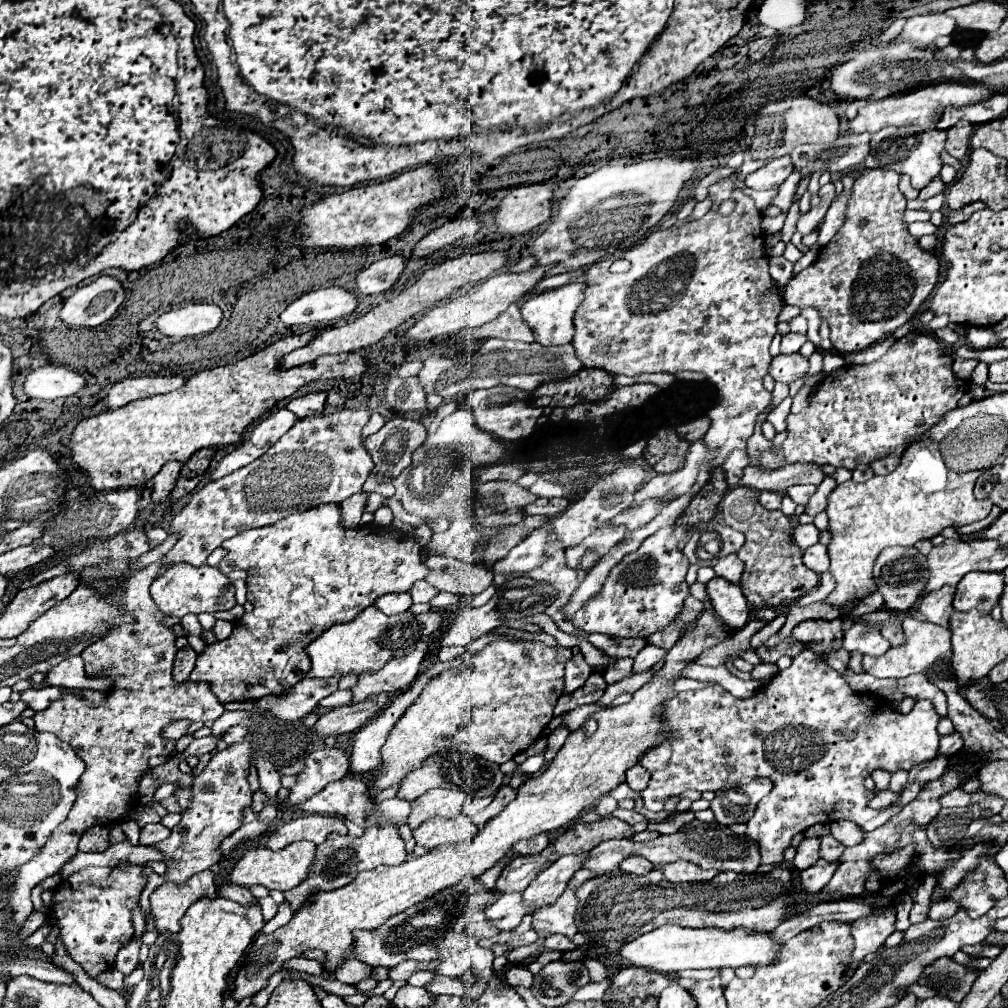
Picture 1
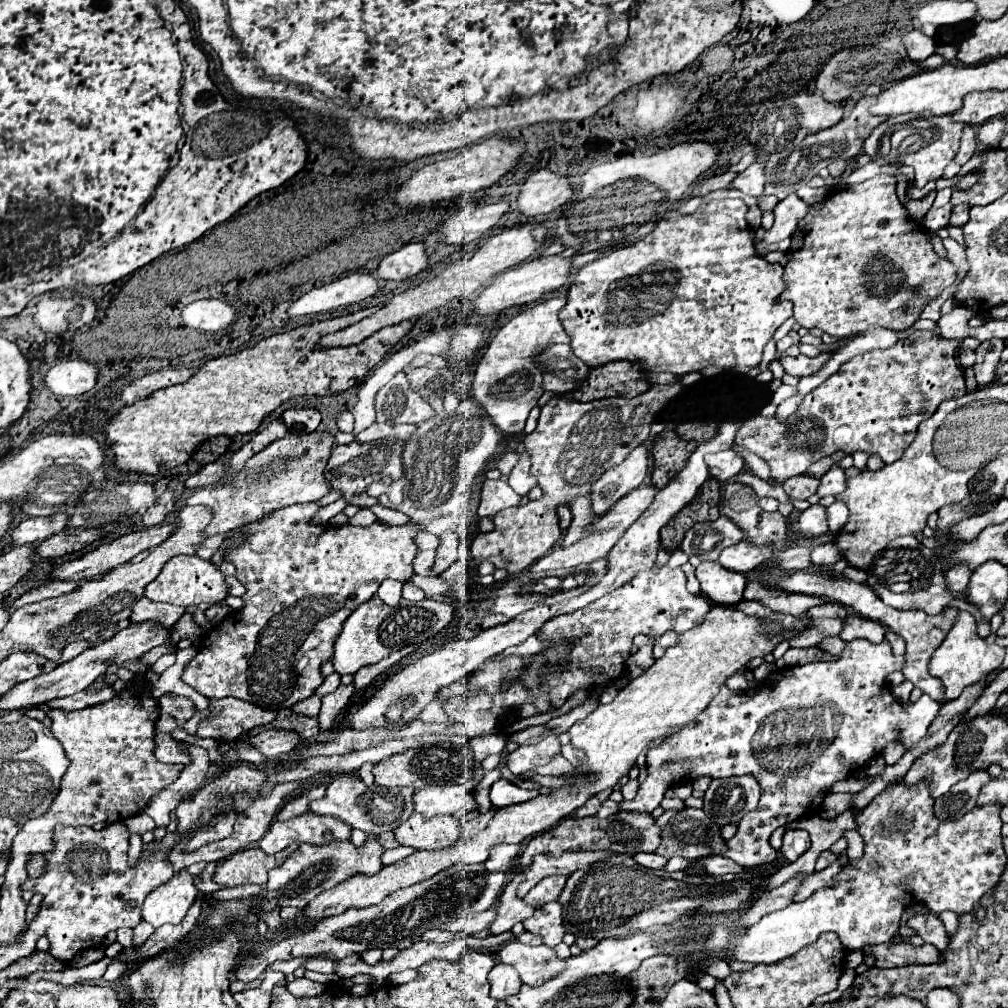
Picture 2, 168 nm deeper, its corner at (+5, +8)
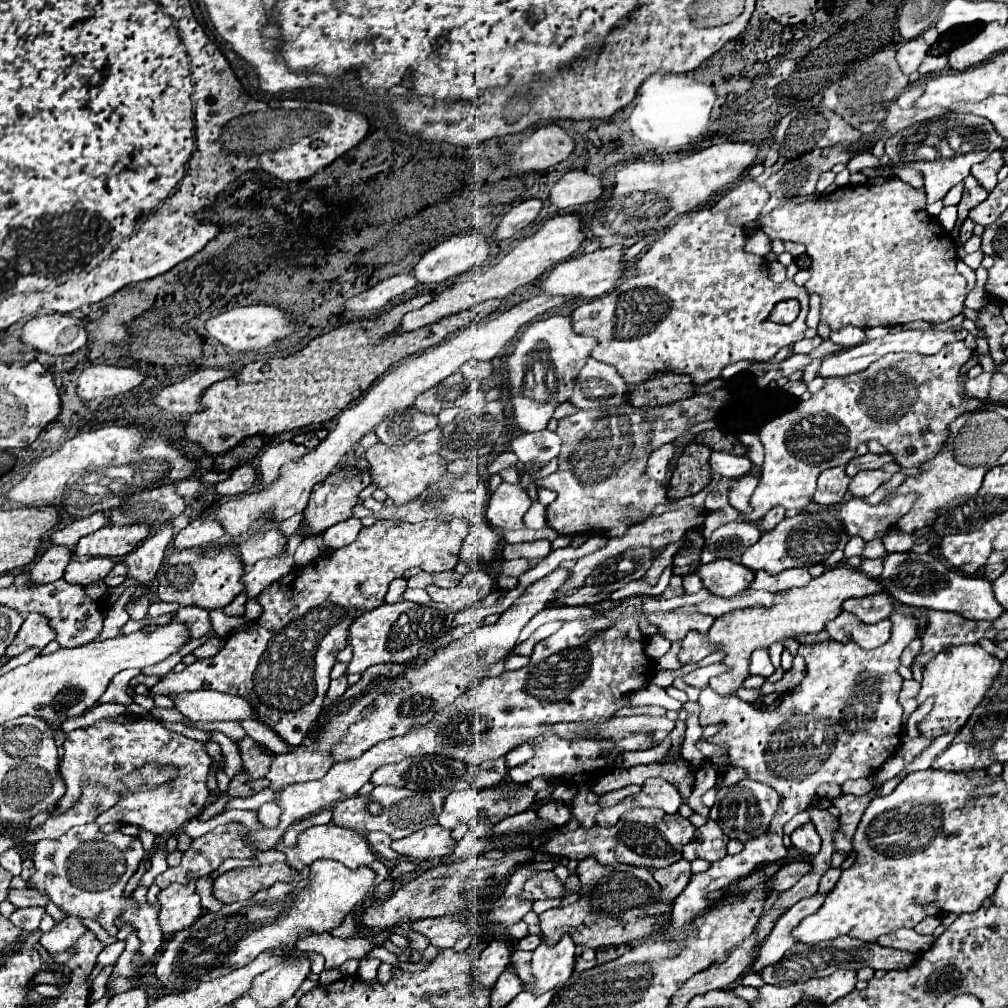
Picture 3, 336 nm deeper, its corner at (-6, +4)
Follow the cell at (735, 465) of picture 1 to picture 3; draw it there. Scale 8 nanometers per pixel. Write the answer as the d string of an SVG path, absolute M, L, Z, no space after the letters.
M712 452L710 468L712 468L712 472L716 472L724 478L736 480L736 478L742 478L744 474L750 472L752 462L746 456L734 456L728 452Z

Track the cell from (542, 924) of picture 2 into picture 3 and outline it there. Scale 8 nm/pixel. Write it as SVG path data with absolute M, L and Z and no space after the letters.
M562 936L558 944L542 942L534 950L532 958L532 972L536 984L526 984L524 988L532 992L546 992L550 988L556 988L572 976L572 968L574 968L574 942L570 940L570 936Z

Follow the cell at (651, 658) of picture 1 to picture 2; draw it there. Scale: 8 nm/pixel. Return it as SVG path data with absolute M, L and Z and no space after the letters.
M665 632L665 634L657 640L657 644L655 644L655 650L653 650L655 658L661 658L661 656L665 654L665 650L667 650L669 646L673 646L675 642L679 642L679 634L677 634L677 632Z

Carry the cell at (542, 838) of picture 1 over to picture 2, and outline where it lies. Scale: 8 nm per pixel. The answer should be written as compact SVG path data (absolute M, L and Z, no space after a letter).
M501 844L493 850L489 850L489 858L485 860L485 866L487 870L501 870L501 872L507 872L509 866L513 864L513 860L517 858L519 854L519 844Z

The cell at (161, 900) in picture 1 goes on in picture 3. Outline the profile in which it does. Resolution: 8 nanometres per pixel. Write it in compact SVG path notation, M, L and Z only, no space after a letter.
M194 882L170 884L158 894L158 902L160 902L158 922L164 934L174 934L180 932L182 928L188 928L202 914L200 896L196 894Z

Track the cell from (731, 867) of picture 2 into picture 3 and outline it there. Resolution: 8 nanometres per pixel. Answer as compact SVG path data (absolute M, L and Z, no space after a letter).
M792 862L792 864L784 864L770 880L766 880L766 886L774 892L782 892L792 888L806 872L810 870L808 862Z

